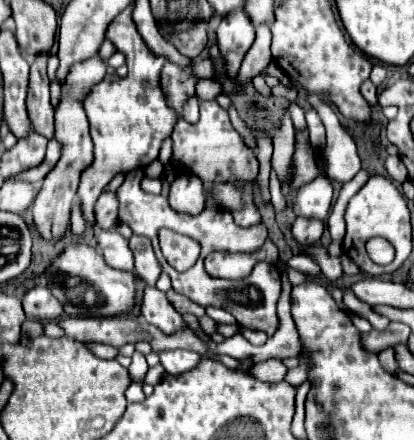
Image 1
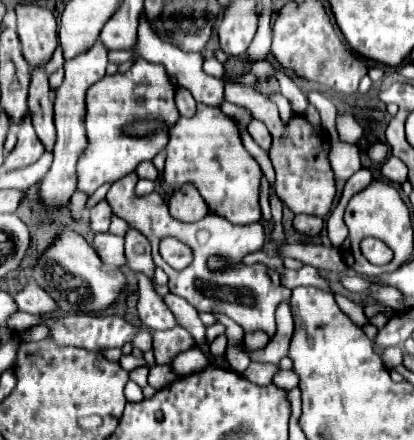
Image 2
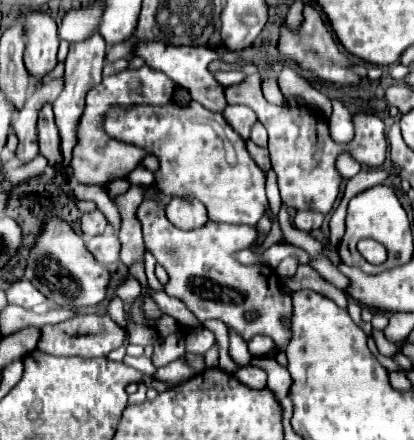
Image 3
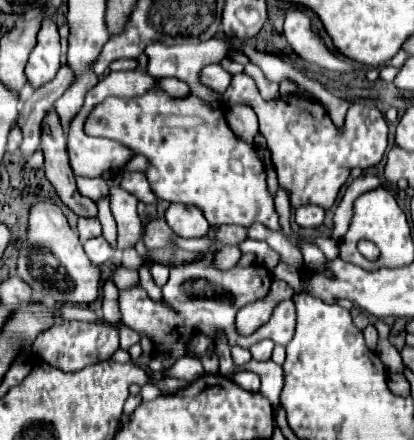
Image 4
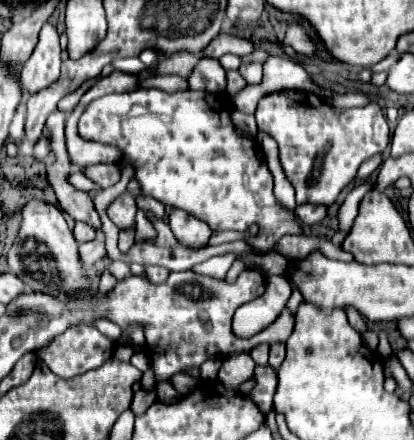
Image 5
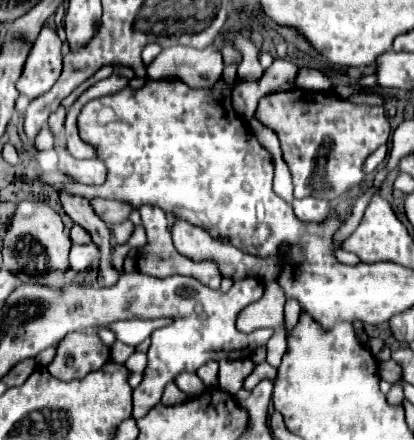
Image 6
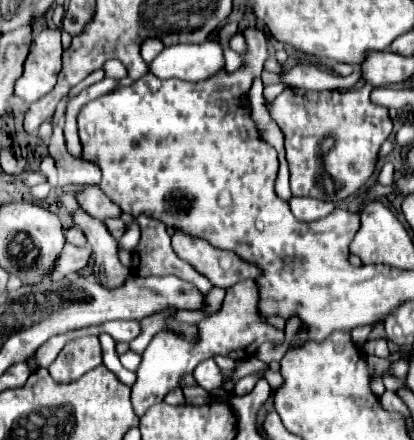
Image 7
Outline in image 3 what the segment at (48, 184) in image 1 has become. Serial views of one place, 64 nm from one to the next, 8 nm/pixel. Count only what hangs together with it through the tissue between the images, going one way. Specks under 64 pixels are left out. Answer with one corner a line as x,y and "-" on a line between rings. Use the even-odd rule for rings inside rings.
96,28
96,32
92,32
92,36
88,40
82,40
80,44
72,44
70,52
68,52
68,58
66,58
66,74
64,74
64,82
66,84
64,84
64,92
52,104
54,114
56,114
56,124
60,128
60,138
62,138
60,148
62,148
66,172
70,172
70,156
72,156
72,148
76,144
76,124
78,124
82,112
84,112
86,92
102,82
102,64
104,64
106,48
108,48
106,40
100,36
100,32

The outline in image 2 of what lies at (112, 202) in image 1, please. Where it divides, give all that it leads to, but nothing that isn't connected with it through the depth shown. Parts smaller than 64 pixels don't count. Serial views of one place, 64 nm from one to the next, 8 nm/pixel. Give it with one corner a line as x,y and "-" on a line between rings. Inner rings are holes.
106,200
98,202
92,210
90,210
90,230
94,234
98,232
108,232
110,226
110,216
112,216
112,208

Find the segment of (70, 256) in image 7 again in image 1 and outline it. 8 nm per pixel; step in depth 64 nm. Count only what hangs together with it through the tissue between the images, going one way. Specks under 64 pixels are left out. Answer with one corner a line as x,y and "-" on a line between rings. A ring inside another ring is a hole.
102,230
98,234
98,248
102,250
102,256
108,266
132,272
134,268
132,252
128,248
126,238
122,238
116,230

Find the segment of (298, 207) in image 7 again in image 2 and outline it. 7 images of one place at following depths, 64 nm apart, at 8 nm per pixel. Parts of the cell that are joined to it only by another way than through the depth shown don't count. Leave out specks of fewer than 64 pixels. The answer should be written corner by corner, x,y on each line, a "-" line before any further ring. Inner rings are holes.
298,214
294,218
294,228
302,236
314,236
314,234
318,234
322,230
322,224
324,224
322,218
310,216
310,214

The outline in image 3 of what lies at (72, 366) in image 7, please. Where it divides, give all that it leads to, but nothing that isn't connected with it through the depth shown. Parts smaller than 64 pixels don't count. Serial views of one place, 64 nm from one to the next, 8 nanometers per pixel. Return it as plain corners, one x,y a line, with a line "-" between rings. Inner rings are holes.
84,314
60,324
46,324
40,328
40,340
36,350
50,356
80,356
84,360
108,356
112,350
120,348
124,342
124,330
114,324
106,314

